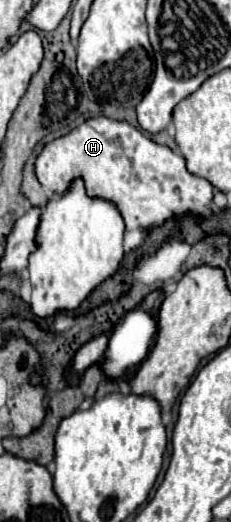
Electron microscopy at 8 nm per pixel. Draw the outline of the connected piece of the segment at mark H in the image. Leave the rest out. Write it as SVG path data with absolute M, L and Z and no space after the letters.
M92 117L68 135L44 145L34 163L36 177L44 191L62 195L68 183L80 175L92 197L112 201L130 227L156 227L170 217L186 213L208 217L211 214L212 185L186 169L186 159L170 147L154 143L126 121Z

